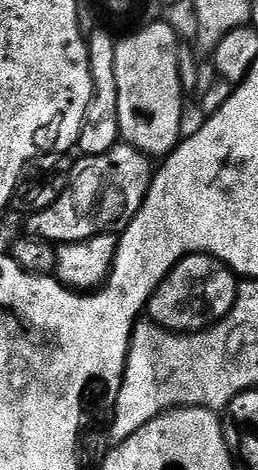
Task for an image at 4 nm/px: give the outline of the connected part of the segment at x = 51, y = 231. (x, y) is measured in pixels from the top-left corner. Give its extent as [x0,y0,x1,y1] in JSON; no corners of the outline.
[27,144,154,244]

